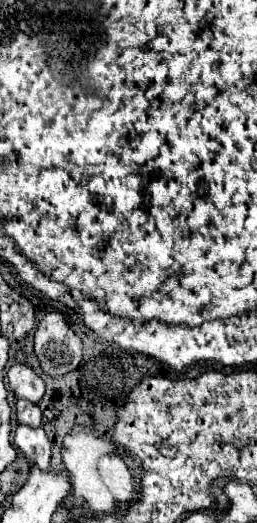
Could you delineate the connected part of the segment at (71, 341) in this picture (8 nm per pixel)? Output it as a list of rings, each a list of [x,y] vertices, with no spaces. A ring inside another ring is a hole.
[[[50,312],[36,326],[34,350],[48,376],[64,376],[80,364],[82,340],[60,312]]]

